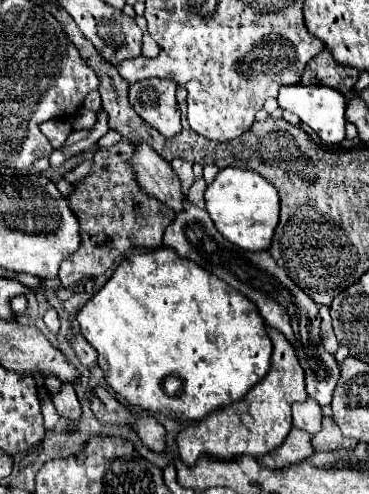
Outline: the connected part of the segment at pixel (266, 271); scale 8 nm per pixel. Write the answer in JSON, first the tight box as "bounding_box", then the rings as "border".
{"bounding_box":[164,203,340,407],"border":[[[194,203],[186,205],[186,209],[180,211],[176,219],[170,223],[170,227],[164,233],[164,245],[176,249],[180,257],[192,259],[194,263],[214,273],[228,285],[236,287],[248,299],[252,299],[258,305],[260,315],[266,319],[266,323],[278,329],[296,349],[298,361],[306,375],[308,395],[316,399],[322,407],[332,401],[332,393],[340,379],[340,363],[322,345],[322,335],[320,335],[322,319],[318,315],[318,305],[284,273],[284,269],[272,259],[268,251],[252,253],[232,245],[214,227],[210,215],[204,209],[196,207]]]}

